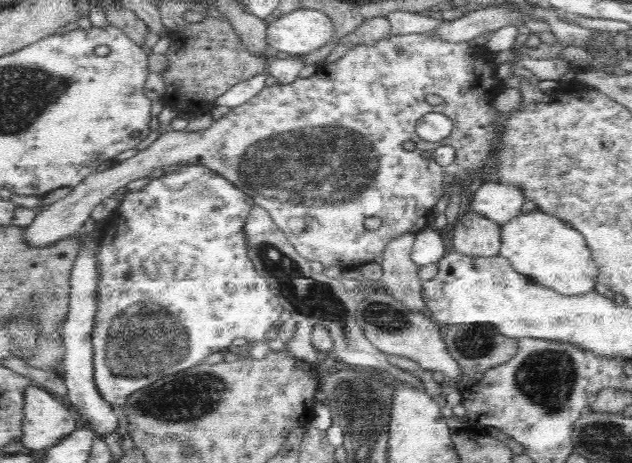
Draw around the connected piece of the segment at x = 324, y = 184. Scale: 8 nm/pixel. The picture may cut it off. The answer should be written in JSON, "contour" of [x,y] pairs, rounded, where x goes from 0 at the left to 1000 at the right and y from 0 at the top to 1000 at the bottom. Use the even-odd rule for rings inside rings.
{"contour":[[[679,69],[652,71],[644,76],[617,76],[600,86],[592,97],[571,95],[547,110],[547,117],[530,130],[528,134],[505,143],[495,164],[489,168],[468,168],[465,177],[453,181],[438,181],[432,186],[418,188],[405,207],[400,207],[392,220],[381,225],[380,229],[367,235],[348,259],[339,261],[334,272],[323,281],[302,283],[299,287],[293,283],[272,283],[264,281],[263,287],[255,289],[244,307],[237,311],[231,322],[218,326],[210,339],[199,346],[188,348],[184,359],[177,359],[165,369],[152,369],[144,378],[139,378],[133,389],[116,402],[108,423],[98,425],[95,432],[89,432],[85,441],[63,451],[54,475],[38,490],[38,516],[47,525],[51,533],[76,531],[92,521],[98,521],[117,505],[125,505],[133,492],[133,479],[142,471],[142,460],[165,428],[171,428],[182,419],[187,406],[199,402],[203,393],[209,389],[218,389],[218,384],[228,384],[234,380],[241,367],[255,363],[258,359],[269,359],[272,354],[294,354],[294,352],[313,352],[320,354],[345,374],[348,374],[358,389],[367,391],[380,413],[391,419],[394,428],[400,430],[400,436],[408,445],[421,451],[424,462],[430,469],[434,484],[453,508],[453,514],[464,527],[468,544],[475,553],[479,553],[484,562],[497,566],[508,566],[517,585],[535,587],[555,577],[568,577],[582,566],[589,566],[592,557],[598,557],[606,546],[608,533],[628,510],[639,505],[641,501],[661,503],[668,492],[682,477],[682,467],[687,462],[687,449],[699,445],[709,421],[712,419],[710,404],[714,393],[723,384],[726,387],[728,402],[737,384],[737,374],[753,371],[759,367],[772,367],[780,354],[782,346],[782,313],[778,302],[788,307],[791,274],[782,274],[780,263],[793,251],[778,220],[790,199],[794,199],[794,171],[785,164],[785,145],[782,127],[778,125],[782,114],[771,112],[764,102],[744,102],[739,91],[706,91],[696,86],[691,78],[684,78]],[[680,203],[690,203],[701,212],[701,222],[690,225],[687,231],[679,231],[674,218],[674,207]],[[680,242],[693,242],[703,246],[709,255],[715,257],[718,276],[712,285],[712,294],[696,302],[696,307],[677,307],[668,302],[661,294],[658,270],[661,259]],[[639,307],[655,307],[657,320],[652,326],[639,322]],[[695,315],[717,315],[720,320],[720,343],[707,359],[696,359],[687,343],[671,343],[668,328],[674,324],[690,324]],[[584,467],[598,467],[603,471],[603,488],[592,497],[584,497],[576,488],[576,475]]]}

